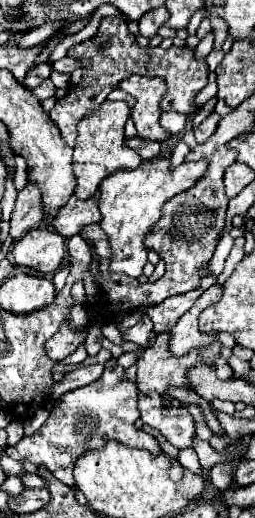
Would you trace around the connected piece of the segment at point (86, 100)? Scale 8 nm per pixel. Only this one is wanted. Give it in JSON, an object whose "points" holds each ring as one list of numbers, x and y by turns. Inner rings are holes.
{"points":[[105,17,99,25,99,33,93,39,69,49,69,55,79,59,83,67,71,73,71,85,67,89,67,95,63,99,57,99,53,111,49,113,49,117,55,121,69,147,75,147,77,123,93,109,97,109,107,99,107,95,113,89,117,89,121,79,127,79,131,75,167,79,167,93,165,99,161,101,163,111,177,111,187,115,199,111,199,107,195,105,195,95,207,85,209,65,205,59,195,59,195,49,191,47,173,45,171,49,161,49,161,47,143,49,135,43,135,35,129,31,127,23,121,17],[75,99,77,99,77,109,75,109]]}

